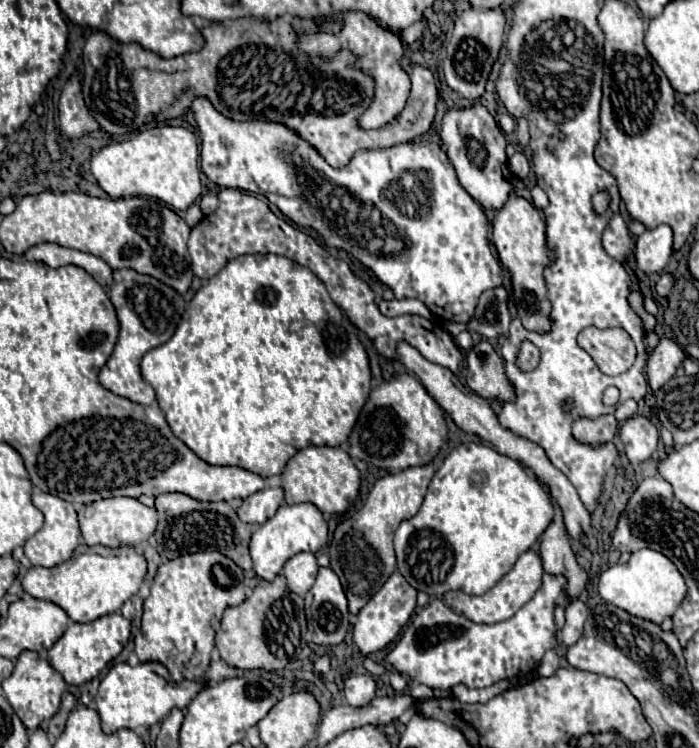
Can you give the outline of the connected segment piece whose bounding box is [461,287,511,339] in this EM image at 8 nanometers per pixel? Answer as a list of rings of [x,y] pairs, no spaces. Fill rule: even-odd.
[[[497,287],[481,295],[475,317],[461,327],[475,329],[487,339],[493,339],[493,337],[505,335],[509,331],[509,323],[511,323],[511,317],[507,309],[507,291],[503,287]]]

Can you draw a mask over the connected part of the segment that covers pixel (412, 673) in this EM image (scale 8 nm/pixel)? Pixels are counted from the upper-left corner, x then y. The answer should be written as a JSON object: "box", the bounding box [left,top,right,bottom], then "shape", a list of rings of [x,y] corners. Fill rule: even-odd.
{"box":[383,575,563,691],"shape":[[[545,575],[541,589],[529,603],[525,603],[511,619],[493,625],[477,625],[467,617],[453,613],[441,599],[431,599],[413,615],[399,643],[385,655],[383,663],[411,681],[439,691],[451,691],[455,685],[489,687],[503,679],[527,675],[539,667],[549,649],[559,647],[553,633],[553,609],[563,585],[563,577]]]}

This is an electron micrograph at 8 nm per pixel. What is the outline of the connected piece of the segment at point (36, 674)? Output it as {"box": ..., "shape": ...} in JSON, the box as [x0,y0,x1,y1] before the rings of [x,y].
{"box":[3,651,67,731],"shape":[[[23,651],[17,657],[15,663],[15,671],[11,673],[11,677],[7,677],[3,681],[3,691],[7,701],[11,703],[13,711],[19,715],[19,719],[23,721],[23,725],[29,731],[39,729],[39,725],[47,719],[51,719],[59,707],[61,707],[61,695],[67,689],[65,681],[61,679],[61,675],[57,671],[53,671],[53,667],[49,665],[47,659],[43,659],[39,653],[35,651]]]}

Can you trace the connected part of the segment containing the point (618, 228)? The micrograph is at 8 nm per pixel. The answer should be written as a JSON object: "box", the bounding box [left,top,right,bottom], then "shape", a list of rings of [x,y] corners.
{"box":[603,213,631,261],"shape":[[[619,213],[613,215],[611,223],[603,231],[603,247],[617,261],[625,261],[627,253],[631,251],[631,235]]]}

